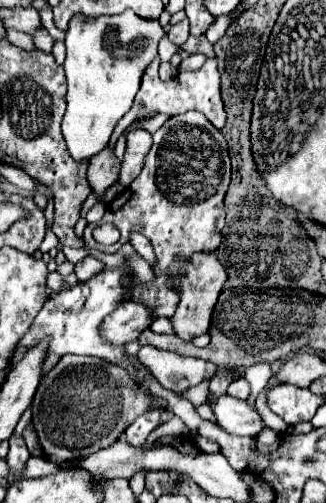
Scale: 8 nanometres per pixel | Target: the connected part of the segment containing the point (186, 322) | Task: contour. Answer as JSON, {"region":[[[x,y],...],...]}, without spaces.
{"region":[[[193,253],[189,263],[179,259],[179,265],[183,265],[181,273],[185,273],[185,277],[177,283],[177,287],[181,289],[181,301],[179,301],[177,311],[171,317],[171,321],[173,321],[175,333],[183,341],[189,341],[193,335],[207,333],[209,323],[211,323],[213,307],[215,307],[217,297],[219,297],[219,293],[221,293],[221,289],[227,281],[227,271],[225,271],[223,263],[217,259],[215,253]]]}

